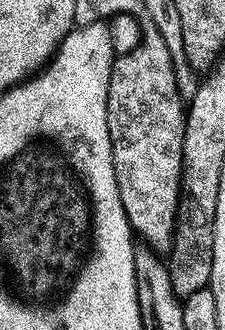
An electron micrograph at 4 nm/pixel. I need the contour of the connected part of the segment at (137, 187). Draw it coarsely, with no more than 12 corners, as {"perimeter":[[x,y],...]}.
{"perimeter":[[163,34],[113,65],[107,126],[122,210],[171,253],[185,105]]}

